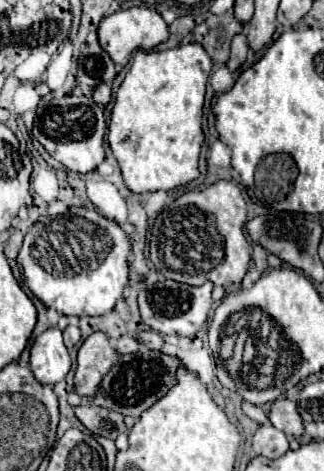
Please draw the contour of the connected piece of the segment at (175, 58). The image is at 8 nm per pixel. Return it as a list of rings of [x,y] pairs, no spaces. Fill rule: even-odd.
[[[185,44],[163,52],[145,52],[139,50],[133,56],[131,70],[127,72],[121,88],[115,94],[115,108],[111,112],[109,124],[109,146],[113,156],[117,158],[123,180],[131,192],[157,192],[157,190],[173,190],[177,186],[185,186],[187,182],[199,176],[199,152],[203,146],[203,102],[205,102],[205,86],[211,74],[213,60],[207,56],[201,44]]]

